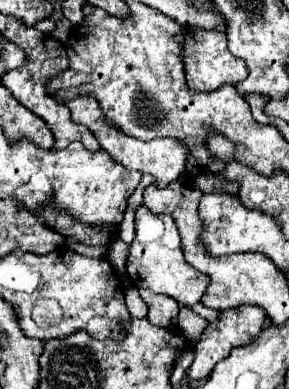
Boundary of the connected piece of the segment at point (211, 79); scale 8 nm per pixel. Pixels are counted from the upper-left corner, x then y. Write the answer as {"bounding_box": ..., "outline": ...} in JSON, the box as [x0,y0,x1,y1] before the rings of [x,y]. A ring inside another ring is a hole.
{"bounding_box":[184,28,248,92],"outline":[[[190,28],[186,32],[188,32],[188,56],[184,60],[184,68],[186,68],[188,88],[200,90],[200,92],[210,92],[224,84],[236,86],[238,82],[244,80],[244,76],[248,76],[246,62],[238,60],[234,54],[230,54],[224,32],[202,30],[202,28]]]}

